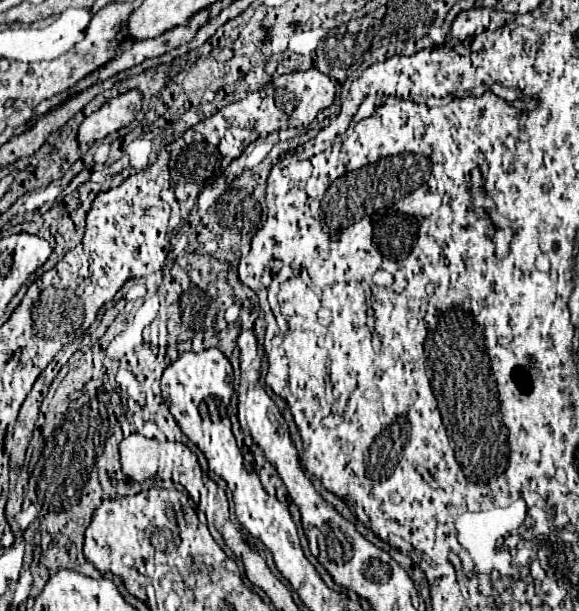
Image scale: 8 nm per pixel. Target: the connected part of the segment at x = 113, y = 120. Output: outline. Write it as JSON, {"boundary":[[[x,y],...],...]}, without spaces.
{"boundary":[[[132,89],[118,97],[112,97],[106,101],[96,113],[88,115],[82,125],[78,127],[78,143],[94,143],[98,139],[104,139],[106,135],[126,127],[132,123],[132,119],[142,109],[142,95]]]}

